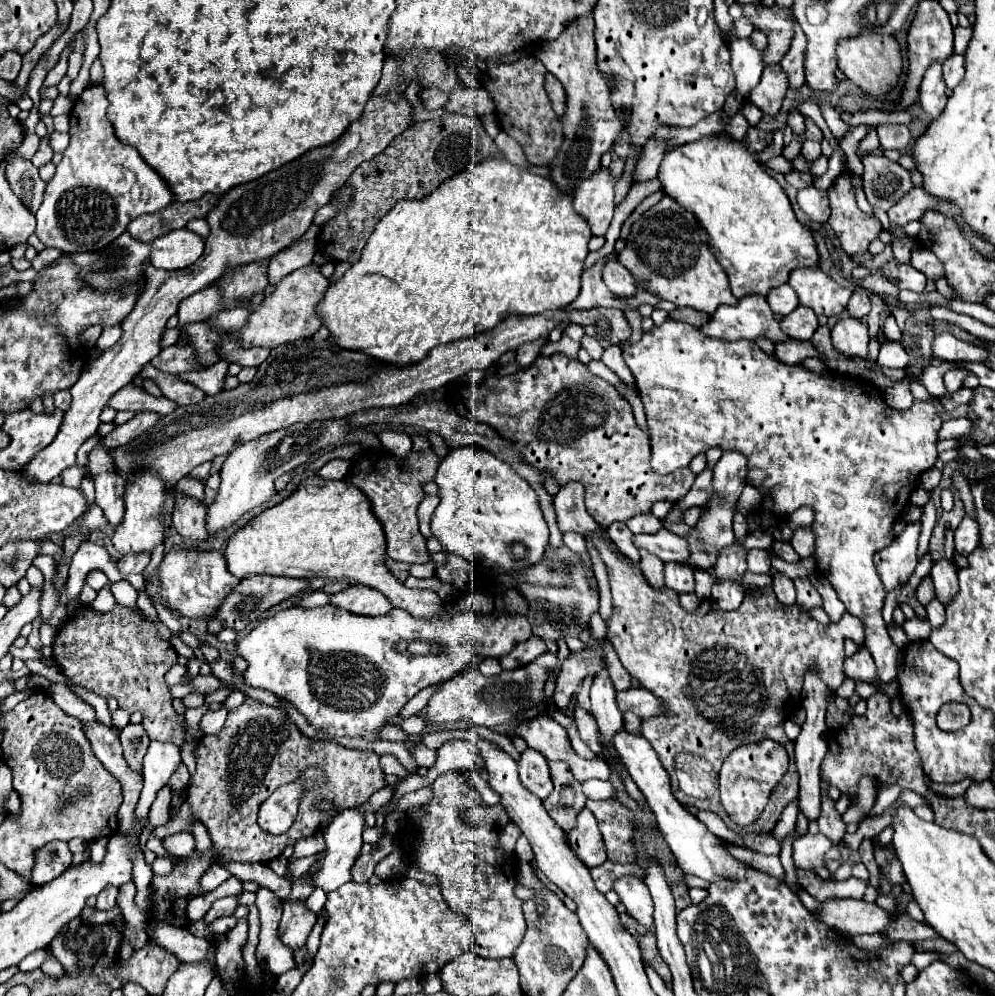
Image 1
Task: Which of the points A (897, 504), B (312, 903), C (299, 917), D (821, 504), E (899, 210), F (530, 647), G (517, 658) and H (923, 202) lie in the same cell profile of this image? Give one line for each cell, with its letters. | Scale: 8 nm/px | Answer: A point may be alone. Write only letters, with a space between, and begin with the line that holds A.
A D
B
C
E H
F G

